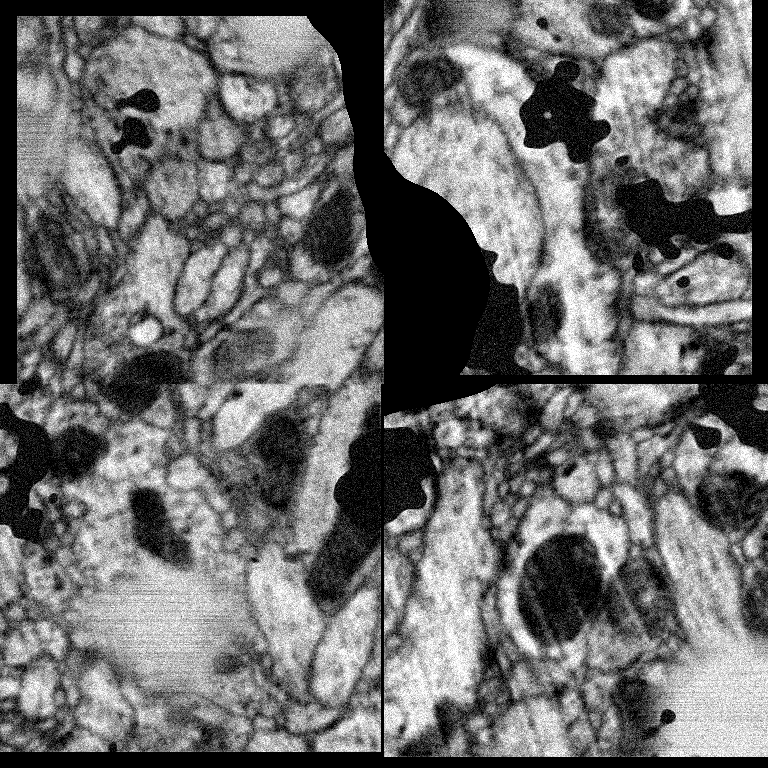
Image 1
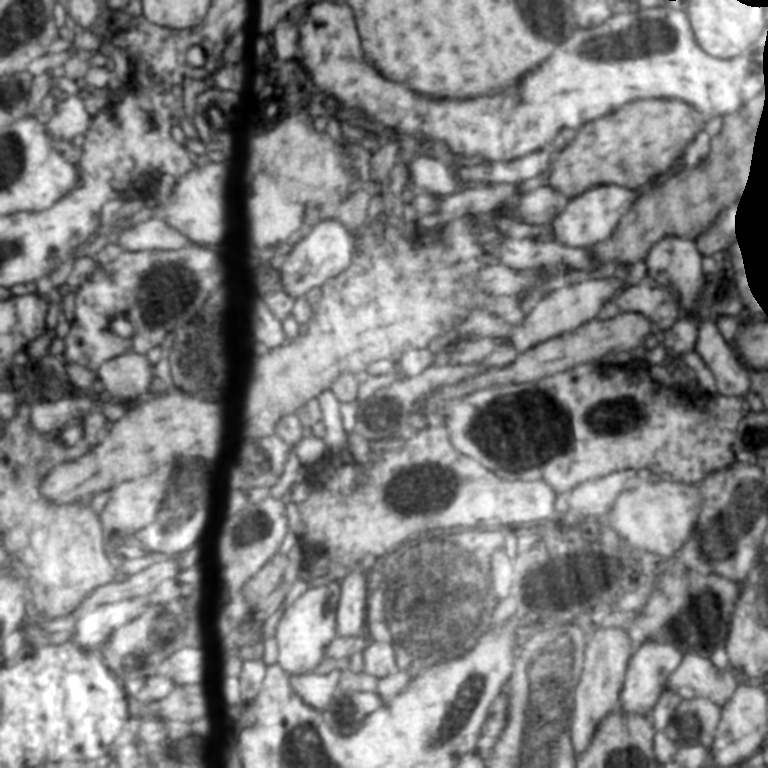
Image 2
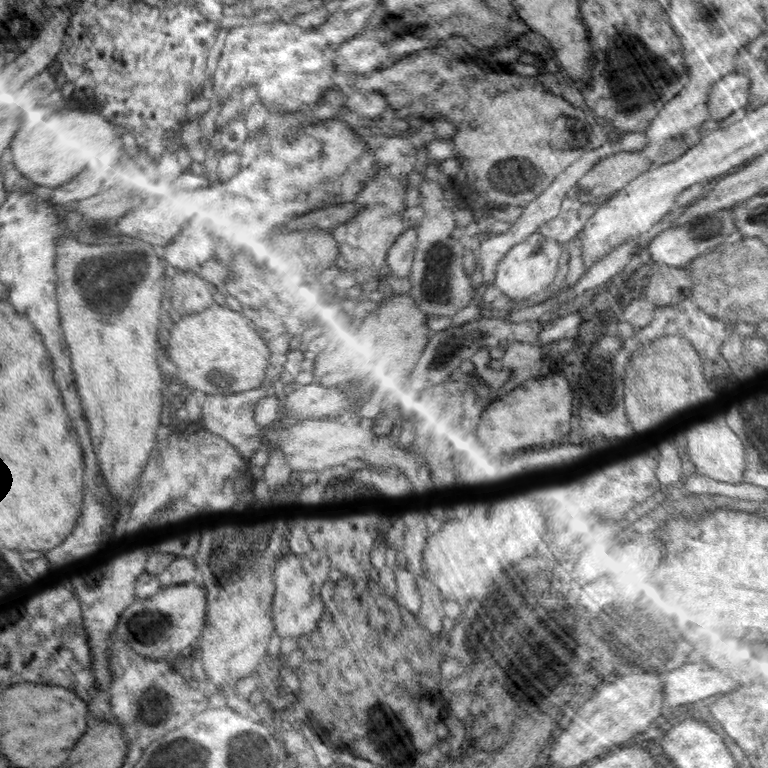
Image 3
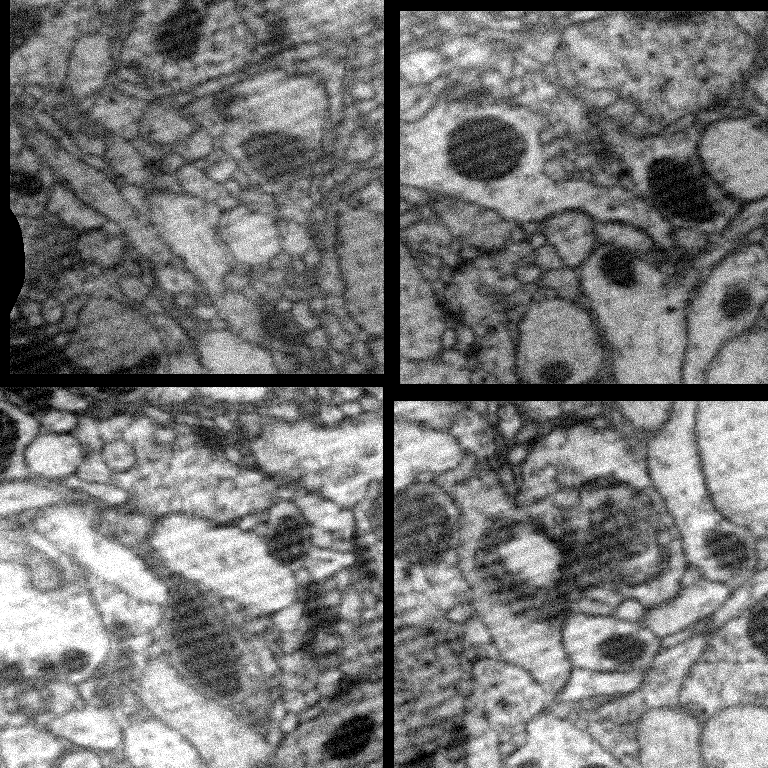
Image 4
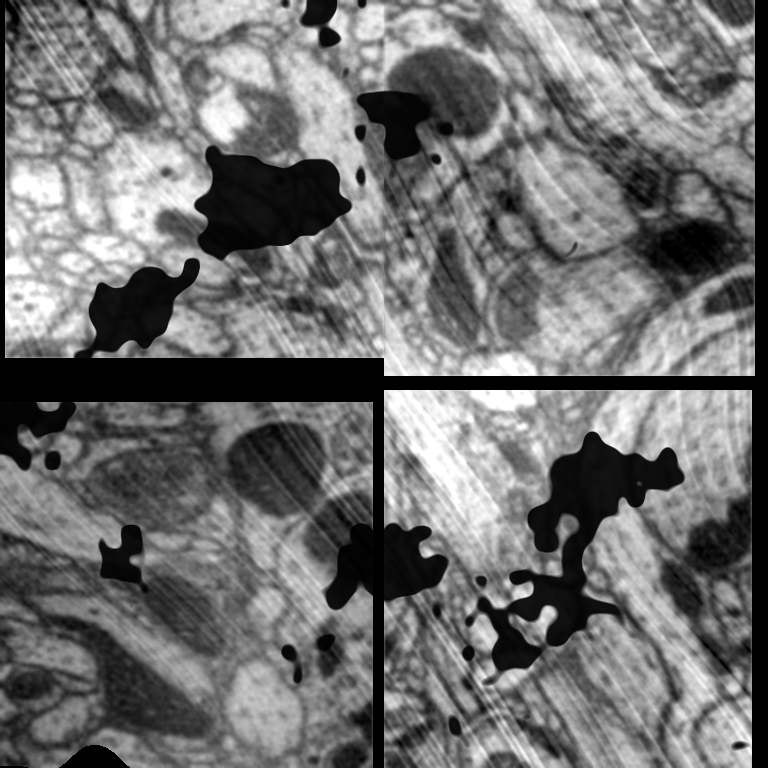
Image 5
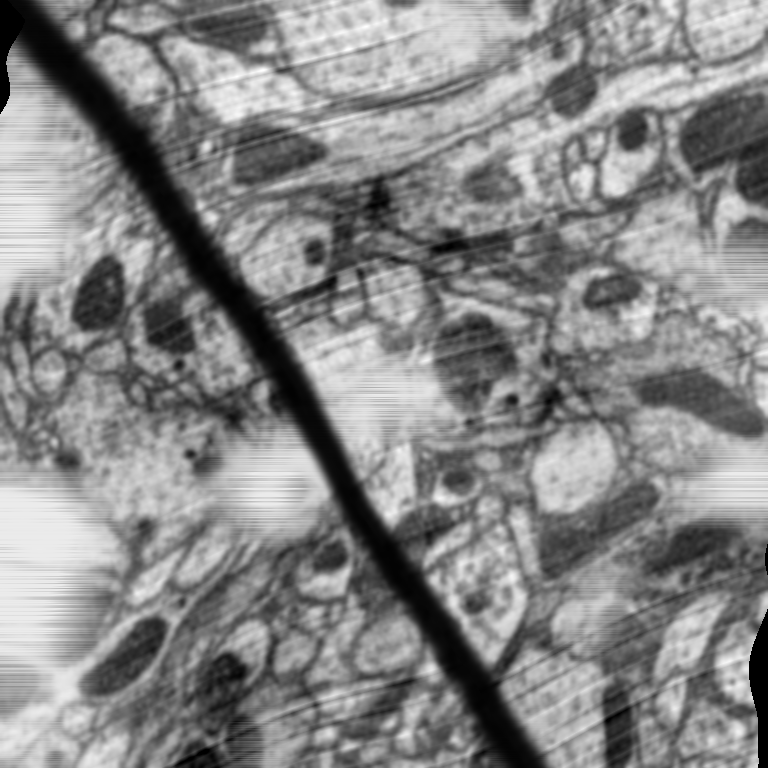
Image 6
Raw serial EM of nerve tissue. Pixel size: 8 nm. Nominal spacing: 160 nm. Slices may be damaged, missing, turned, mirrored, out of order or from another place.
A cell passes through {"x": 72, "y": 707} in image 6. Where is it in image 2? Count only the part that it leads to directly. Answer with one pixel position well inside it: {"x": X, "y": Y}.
{"x": 193, "y": 664}

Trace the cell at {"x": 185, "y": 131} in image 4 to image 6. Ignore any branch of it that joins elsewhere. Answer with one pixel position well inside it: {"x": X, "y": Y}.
{"x": 211, "y": 547}

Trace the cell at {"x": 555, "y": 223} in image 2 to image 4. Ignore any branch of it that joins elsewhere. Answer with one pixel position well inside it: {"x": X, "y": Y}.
{"x": 601, "y": 644}

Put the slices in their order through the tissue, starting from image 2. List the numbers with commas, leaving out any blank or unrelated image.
2, 5, 1, 4, 3, 6

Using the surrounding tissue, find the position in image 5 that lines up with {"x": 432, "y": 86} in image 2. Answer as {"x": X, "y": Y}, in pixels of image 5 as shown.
{"x": 640, "y": 441}

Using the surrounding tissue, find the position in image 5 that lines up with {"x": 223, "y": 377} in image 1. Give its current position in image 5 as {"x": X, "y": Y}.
{"x": 184, "y": 493}

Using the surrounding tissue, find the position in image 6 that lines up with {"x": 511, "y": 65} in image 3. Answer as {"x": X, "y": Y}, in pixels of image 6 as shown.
{"x": 70, "y": 477}

